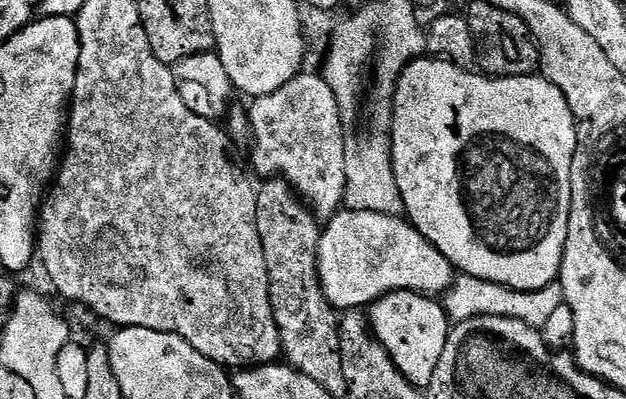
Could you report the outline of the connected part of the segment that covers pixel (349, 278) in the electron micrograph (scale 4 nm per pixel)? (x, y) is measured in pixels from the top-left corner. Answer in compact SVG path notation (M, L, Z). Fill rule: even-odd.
M339 210L326 224L317 241L317 276L326 302L335 310L364 309L389 292L444 294L455 283L453 263L408 219Z

